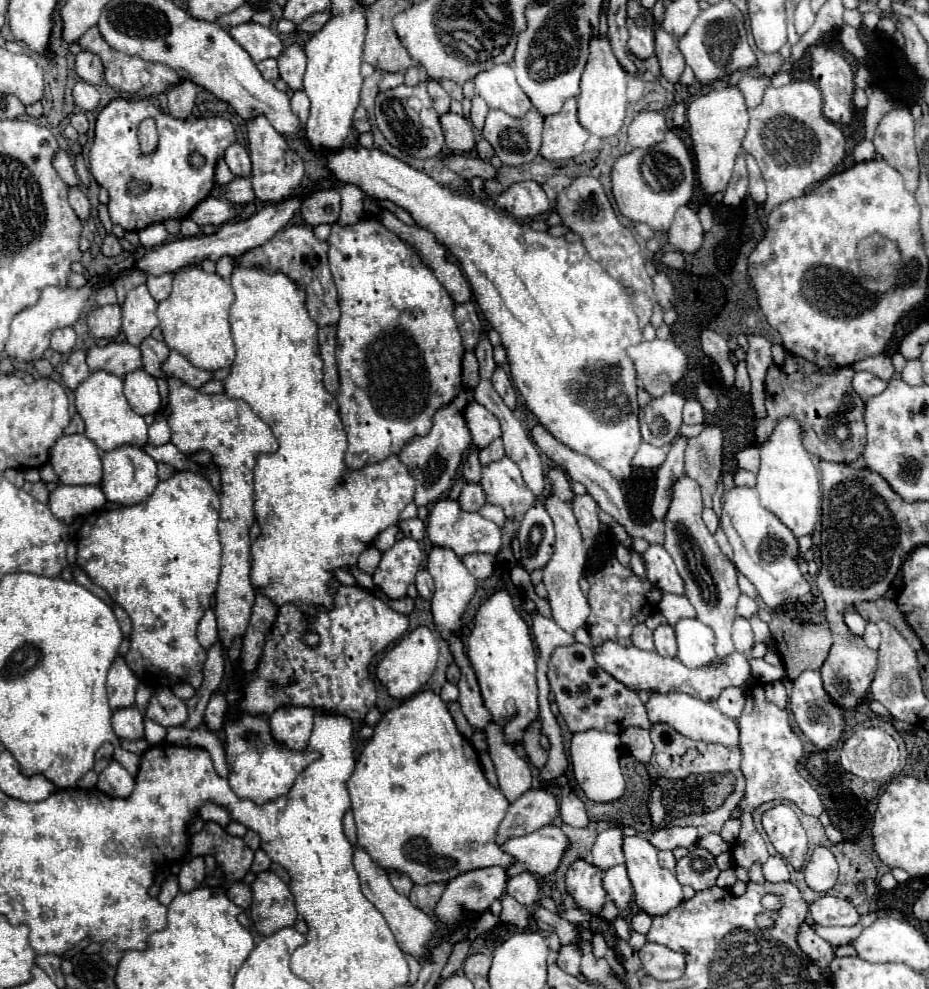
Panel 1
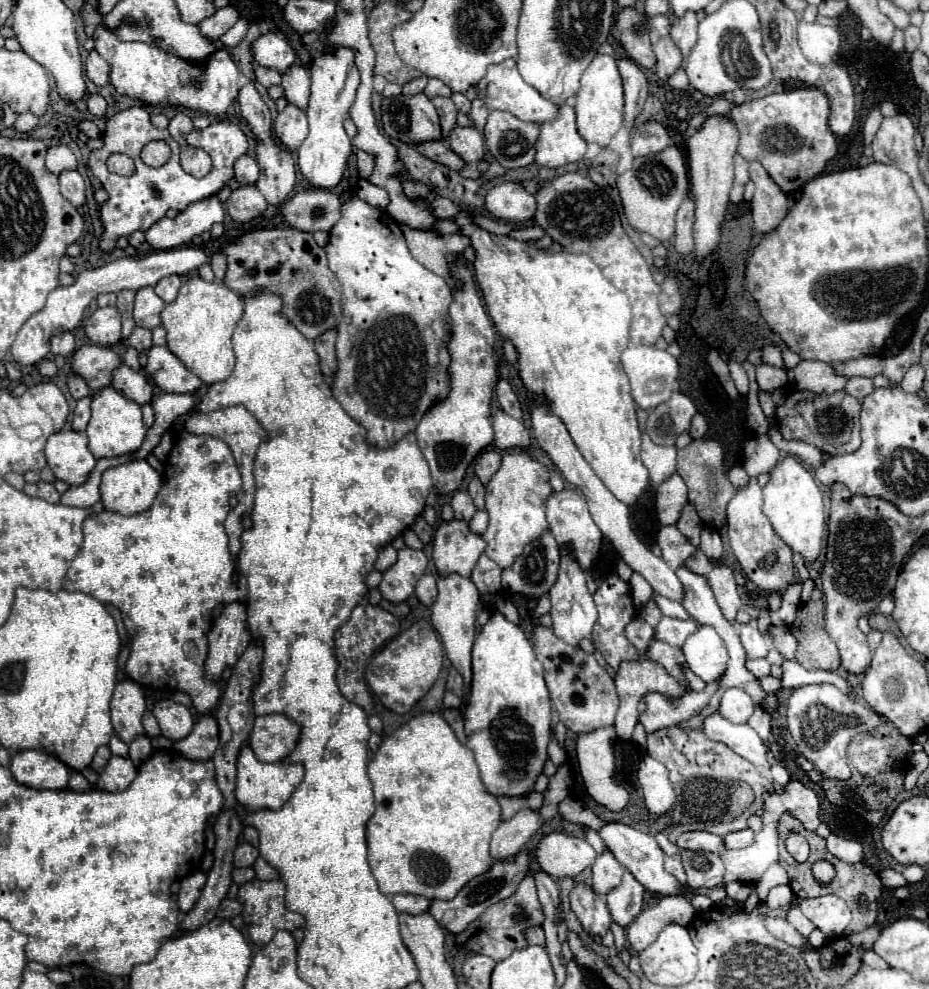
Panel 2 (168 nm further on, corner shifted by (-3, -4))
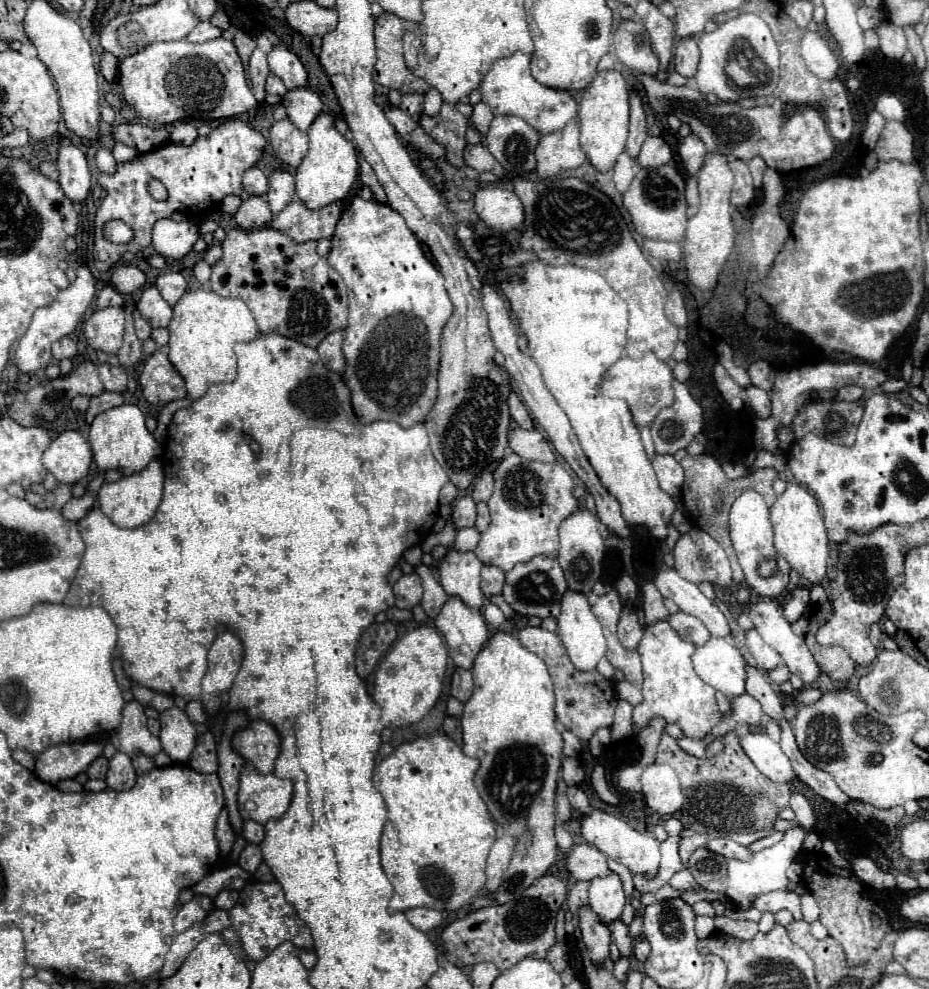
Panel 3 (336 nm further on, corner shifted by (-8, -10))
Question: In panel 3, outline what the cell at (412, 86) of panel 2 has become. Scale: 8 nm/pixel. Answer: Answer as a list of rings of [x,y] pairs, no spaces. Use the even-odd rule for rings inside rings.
[[[405,94],[401,102],[401,110],[409,116],[423,112],[423,94]]]

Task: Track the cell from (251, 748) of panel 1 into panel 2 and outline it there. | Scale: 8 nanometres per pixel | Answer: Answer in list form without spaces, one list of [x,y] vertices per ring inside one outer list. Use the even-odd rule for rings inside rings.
[[[244,746],[238,756],[238,782],[236,782],[236,800],[246,812],[264,810],[280,810],[298,784],[304,780],[304,766],[302,764],[264,764],[260,762],[250,746]]]

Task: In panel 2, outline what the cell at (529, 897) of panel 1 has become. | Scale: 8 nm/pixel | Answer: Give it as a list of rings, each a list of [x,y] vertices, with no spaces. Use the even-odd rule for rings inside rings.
[[[528,874],[516,888],[516,892],[498,902],[498,904],[492,904],[492,908],[486,908],[462,934],[458,934],[454,938],[456,942],[456,948],[462,950],[462,952],[474,952],[474,954],[486,954],[490,958],[494,958],[496,962],[508,958],[514,950],[520,950],[520,948],[526,948],[528,942],[526,942],[526,936],[524,932],[528,928],[534,928],[534,926],[542,926],[544,922],[544,914],[542,914],[542,906],[538,902],[538,894],[536,894],[536,882],[534,882],[534,876]]]

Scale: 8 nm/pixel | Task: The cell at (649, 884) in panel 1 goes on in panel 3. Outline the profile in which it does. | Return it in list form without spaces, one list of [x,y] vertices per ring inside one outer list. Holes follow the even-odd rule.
[[[567,788],[567,798],[573,808],[587,814],[587,818],[581,820],[581,834],[589,844],[597,846],[605,856],[625,864],[633,874],[641,874],[647,878],[657,876],[657,872],[659,872],[659,842],[651,834],[637,832],[637,830],[629,828],[623,820],[619,820],[607,812],[591,808],[589,798],[585,796],[585,792],[581,788]]]

